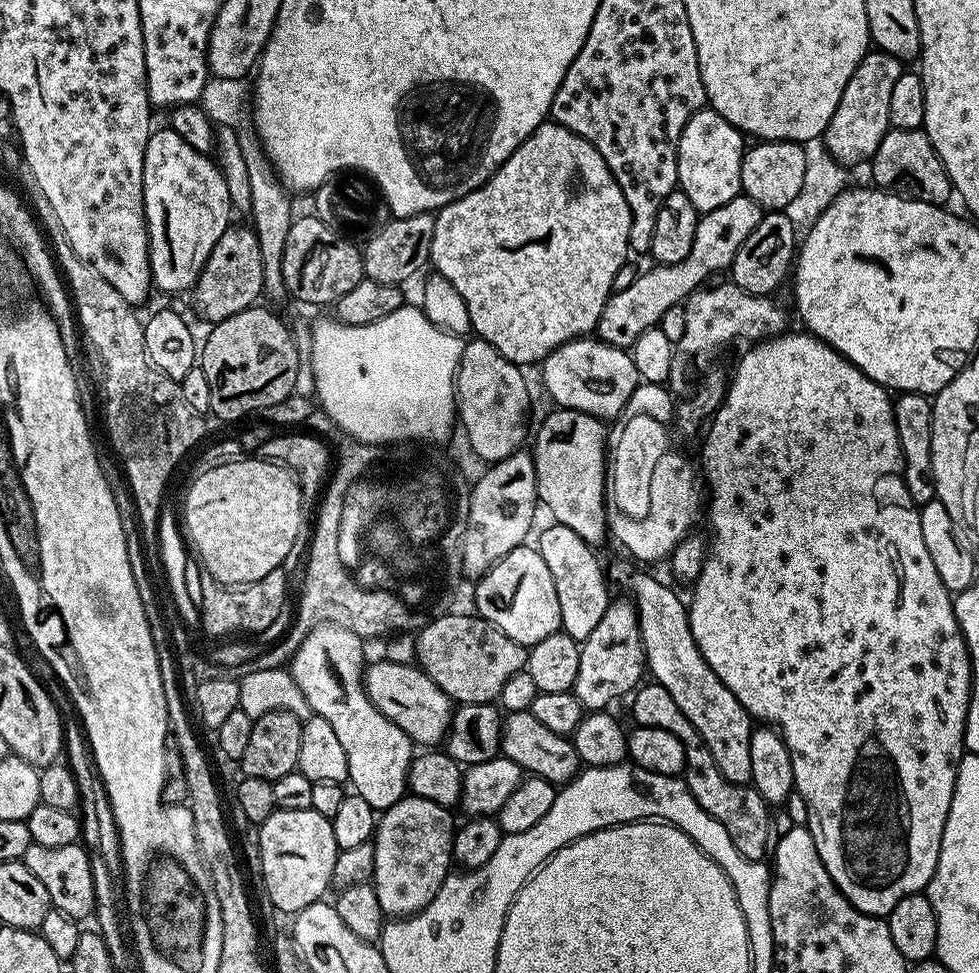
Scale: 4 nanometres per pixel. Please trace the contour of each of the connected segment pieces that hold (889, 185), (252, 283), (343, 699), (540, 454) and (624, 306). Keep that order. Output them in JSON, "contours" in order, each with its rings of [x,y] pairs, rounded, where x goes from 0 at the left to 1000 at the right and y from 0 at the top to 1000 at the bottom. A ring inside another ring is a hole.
{"contours":[[[[911,132],[907,135],[891,159],[889,172],[890,188],[896,193],[961,212],[967,211],[968,205],[973,205],[974,194],[962,171],[962,162],[958,162],[950,142],[940,132]]],[[[235,232],[223,245],[223,253],[215,257],[210,273],[202,286],[198,303],[200,317],[212,331],[230,329],[247,319],[258,316],[267,307],[270,298],[270,270],[268,257],[264,257],[264,245],[256,233]]],[[[328,639],[320,641],[312,652],[311,658],[299,672],[296,690],[304,709],[308,709],[309,719],[319,727],[322,735],[333,738],[341,754],[349,762],[353,771],[353,787],[355,788],[354,805],[360,806],[359,813],[365,818],[374,820],[378,828],[385,832],[396,831],[418,813],[417,792],[423,780],[423,762],[398,738],[394,738],[380,725],[378,717],[372,712],[372,678],[373,659],[346,639]]],[[[569,418],[552,436],[547,444],[547,457],[541,460],[545,483],[547,484],[547,508],[553,519],[560,521],[563,533],[574,541],[582,541],[590,553],[599,558],[612,561],[621,546],[621,523],[617,513],[619,501],[619,461],[622,441],[618,433],[599,425],[594,421]]],[[[759,199],[746,203],[746,208],[742,208],[742,212],[733,212],[733,216],[718,219],[711,233],[705,261],[701,261],[697,269],[670,271],[663,280],[655,279],[648,290],[639,294],[639,298],[626,300],[609,333],[608,344],[628,358],[645,359],[646,353],[657,341],[673,334],[676,323],[680,323],[684,314],[699,312],[725,286],[725,282],[747,276],[754,253],[766,245],[766,236],[774,232],[777,221],[776,210]]]]}

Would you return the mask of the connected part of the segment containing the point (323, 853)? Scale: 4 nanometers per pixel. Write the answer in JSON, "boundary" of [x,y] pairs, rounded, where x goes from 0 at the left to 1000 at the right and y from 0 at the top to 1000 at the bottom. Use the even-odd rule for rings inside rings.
{"boundary":[[[283,830],[265,848],[266,855],[266,896],[270,899],[270,913],[274,916],[274,925],[286,937],[301,939],[313,931],[332,924],[331,916],[339,909],[341,886],[343,885],[343,862],[339,844],[334,839],[325,837],[321,831],[292,832]]]}

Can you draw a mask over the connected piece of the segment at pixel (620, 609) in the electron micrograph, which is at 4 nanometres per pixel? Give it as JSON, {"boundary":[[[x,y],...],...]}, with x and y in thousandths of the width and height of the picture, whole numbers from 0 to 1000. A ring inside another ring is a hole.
{"boundary":[[[636,616],[622,618],[614,638],[593,661],[590,693],[584,712],[601,732],[616,731],[629,717],[642,714],[655,702],[655,695],[660,691],[661,678],[650,624],[642,616]]]}

